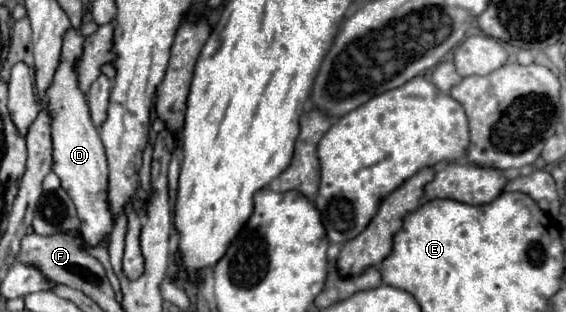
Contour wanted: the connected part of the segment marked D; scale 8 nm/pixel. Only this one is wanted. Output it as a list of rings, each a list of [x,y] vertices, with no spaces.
[[[69,28],[63,34],[63,48],[57,72],[53,76],[51,86],[45,92],[47,112],[51,118],[51,138],[53,138],[53,172],[61,180],[61,188],[69,194],[77,208],[77,216],[81,220],[81,236],[91,246],[107,246],[105,236],[113,230],[113,216],[107,204],[107,160],[105,148],[101,144],[99,132],[91,122],[87,96],[79,88],[77,62],[83,54],[85,36]]]

